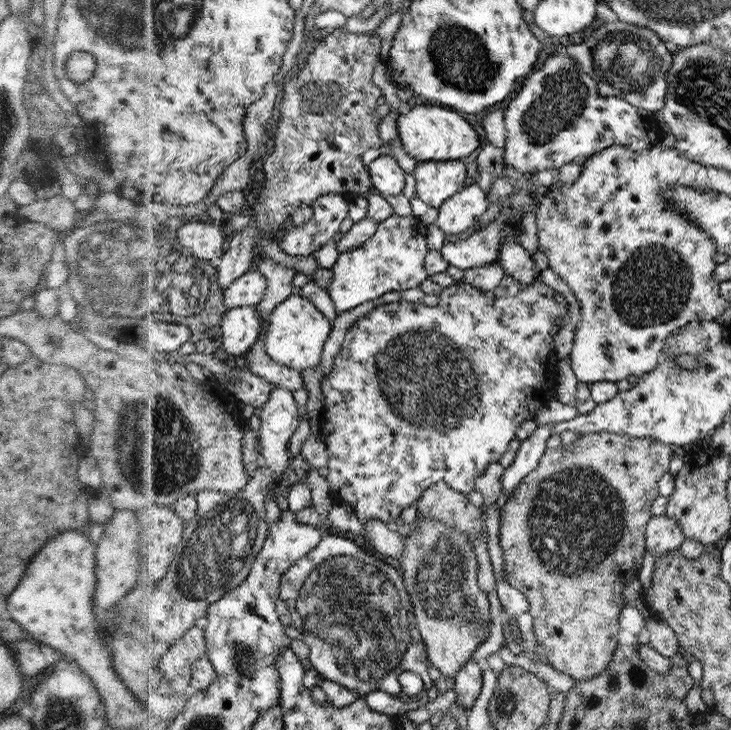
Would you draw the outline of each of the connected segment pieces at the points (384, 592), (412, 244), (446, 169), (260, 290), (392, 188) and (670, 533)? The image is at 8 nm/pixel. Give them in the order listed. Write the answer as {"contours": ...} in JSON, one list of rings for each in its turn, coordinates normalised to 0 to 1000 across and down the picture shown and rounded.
{"contours":[[[[464,729],[447,732],[435,751],[394,781],[386,797],[384,822],[393,826],[398,838],[395,855],[401,866],[427,888],[425,910],[442,927],[484,942],[492,955],[525,944],[551,960],[568,956],[550,948],[544,936],[550,922],[558,919],[575,925],[581,947],[591,940],[592,932],[585,925],[591,910],[577,877],[570,834],[557,814],[549,779],[542,770],[498,753],[488,736]]],[[[536,295],[520,305],[517,318],[492,340],[465,348],[462,362],[454,367],[457,389],[451,403],[465,429],[484,425],[506,411],[514,411],[531,400],[550,399],[573,393],[583,381],[580,351],[583,326],[572,315],[566,296]]],[[[607,219],[570,223],[565,240],[570,271],[602,285],[635,258],[640,236],[632,219]]],[[[339,371],[308,397],[308,415],[316,423],[354,418],[365,404],[368,384],[353,371]]],[[[520,211],[505,230],[516,263],[528,270],[550,264],[554,256],[554,236],[539,214]]],[[[911,704],[897,707],[886,715],[885,722],[885,753],[900,768],[904,760],[917,755],[925,755],[937,741],[927,712],[917,710]]]]}

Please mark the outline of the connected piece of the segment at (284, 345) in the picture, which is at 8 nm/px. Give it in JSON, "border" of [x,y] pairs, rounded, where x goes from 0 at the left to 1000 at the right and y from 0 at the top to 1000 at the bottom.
{"border":[[[399,404],[394,411],[378,421],[369,434],[364,474],[369,488],[386,500],[397,501],[408,508],[432,504],[440,496],[443,474],[454,458],[456,440],[447,430],[416,404]]]}

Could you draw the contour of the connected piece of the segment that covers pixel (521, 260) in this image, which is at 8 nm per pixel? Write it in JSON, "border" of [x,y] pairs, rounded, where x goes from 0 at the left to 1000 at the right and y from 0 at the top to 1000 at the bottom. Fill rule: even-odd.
{"border":[[[692,322],[684,336],[683,359],[689,366],[689,375],[703,379],[714,389],[725,388],[739,378],[739,370],[731,362],[726,347],[722,347],[709,330],[706,322]]]}

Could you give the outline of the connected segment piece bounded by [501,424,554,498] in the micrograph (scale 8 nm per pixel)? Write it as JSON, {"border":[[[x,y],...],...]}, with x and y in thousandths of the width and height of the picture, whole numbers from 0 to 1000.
{"border":[[[758,581],[736,584],[724,600],[713,605],[700,636],[691,641],[685,655],[685,674],[692,682],[700,681],[700,674],[709,668],[717,653],[736,638],[741,623],[752,614],[752,600],[758,595],[755,585]]]}

